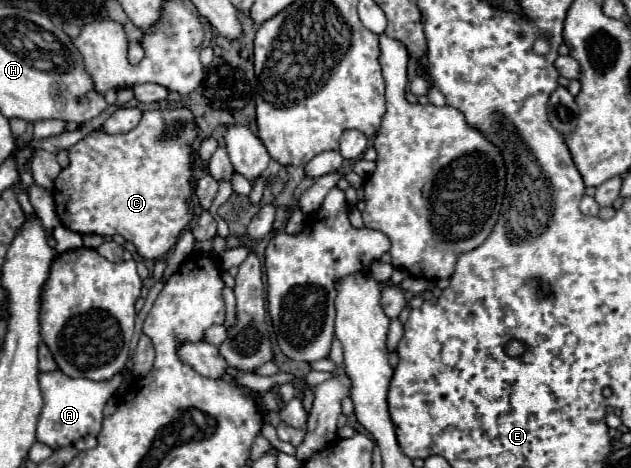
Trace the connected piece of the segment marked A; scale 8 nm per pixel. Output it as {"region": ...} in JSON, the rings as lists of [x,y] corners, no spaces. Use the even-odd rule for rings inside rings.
{"region":[[[62,370],[54,372],[40,372],[40,390],[44,398],[44,408],[38,418],[36,426],[36,440],[50,446],[50,448],[62,448],[70,446],[82,436],[98,436],[102,430],[104,420],[104,406],[112,398],[112,394],[122,384],[122,376],[116,374],[110,380],[88,380],[88,378],[68,378]]]}

